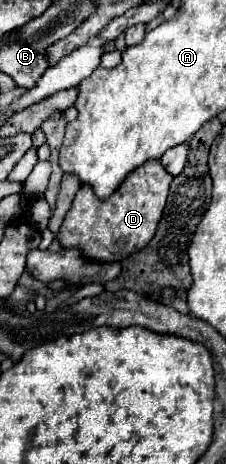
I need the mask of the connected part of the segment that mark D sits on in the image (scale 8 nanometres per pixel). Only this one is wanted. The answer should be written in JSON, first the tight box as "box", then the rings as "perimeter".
{"box":[56,160,172,262],"perimeter":[[[154,160],[130,172],[122,186],[108,200],[98,200],[88,186],[80,188],[56,236],[60,246],[78,248],[82,258],[92,262],[120,262],[128,258],[152,240],[162,218],[170,182],[172,176],[168,176],[162,164]]]}

